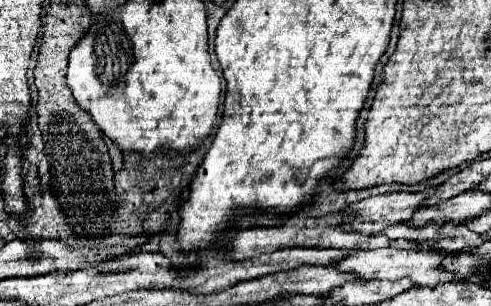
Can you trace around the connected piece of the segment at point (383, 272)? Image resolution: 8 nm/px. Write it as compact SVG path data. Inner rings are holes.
M373 249L373 251L349 251L335 267L341 273L353 273L359 275L361 279L387 279L387 281L397 281L397 279L411 279L417 287L435 287L437 283L445 281L457 281L453 273L445 273L441 267L441 261L447 253L443 251L401 251L401 249Z

